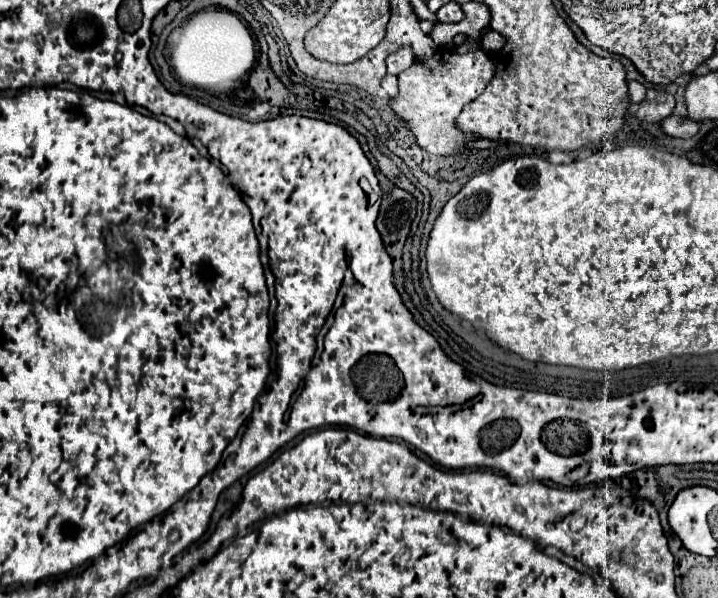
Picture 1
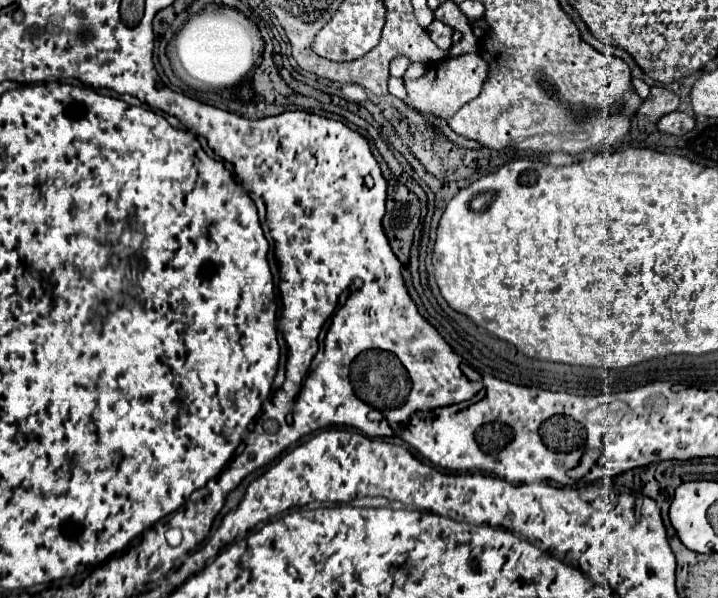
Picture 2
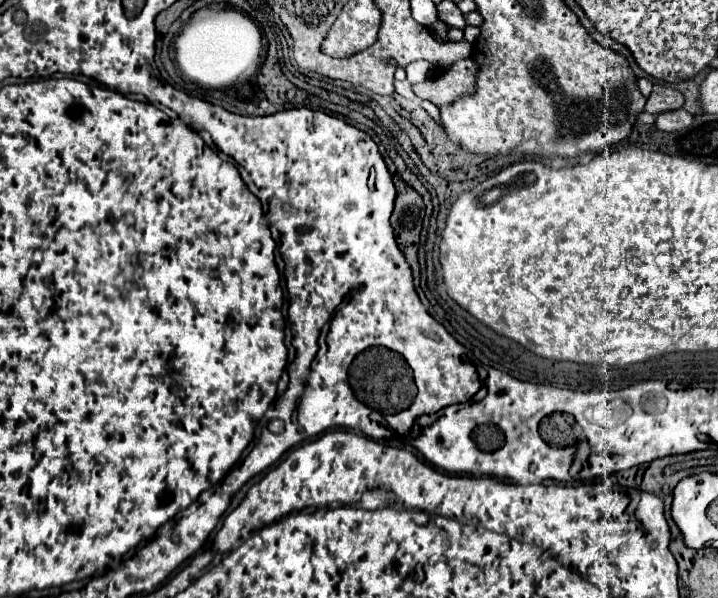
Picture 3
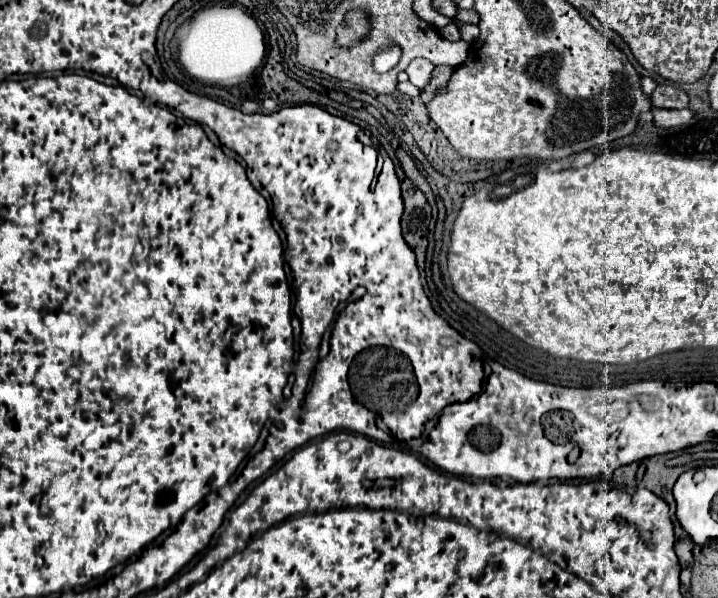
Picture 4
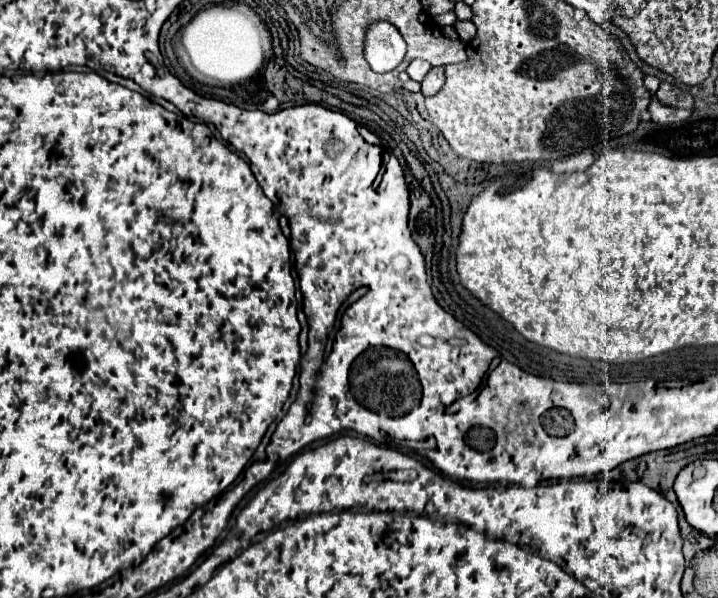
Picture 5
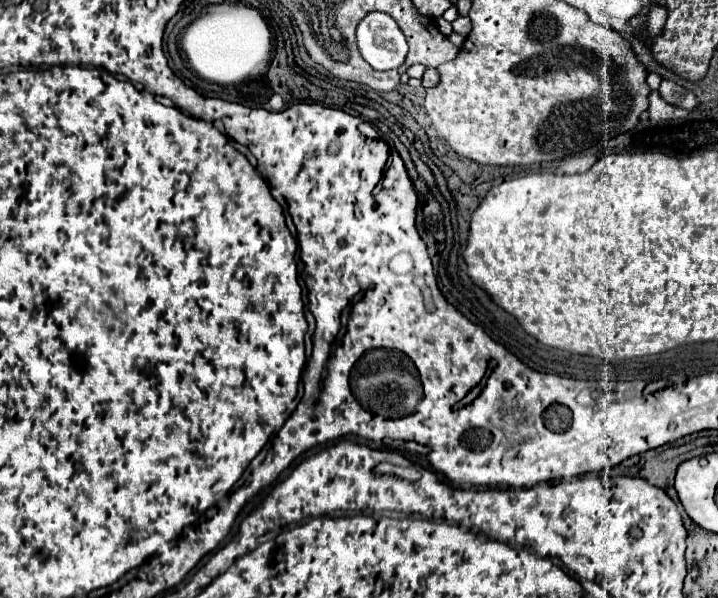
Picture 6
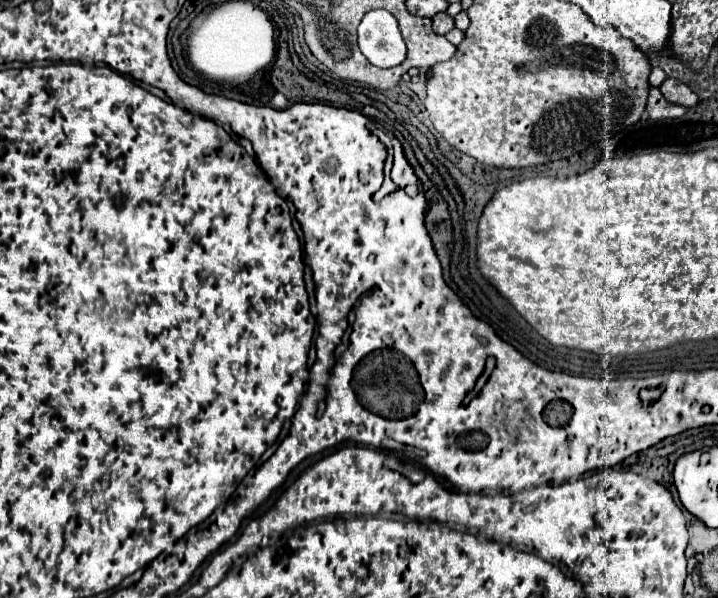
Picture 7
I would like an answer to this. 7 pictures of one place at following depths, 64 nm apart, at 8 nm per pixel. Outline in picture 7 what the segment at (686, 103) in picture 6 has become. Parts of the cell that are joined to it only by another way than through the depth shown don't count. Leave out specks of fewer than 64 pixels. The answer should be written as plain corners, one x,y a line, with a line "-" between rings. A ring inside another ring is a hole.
666,78
660,86
660,92
664,94
664,98
672,104
680,104
684,108
692,108
698,104
698,96
680,80
676,78

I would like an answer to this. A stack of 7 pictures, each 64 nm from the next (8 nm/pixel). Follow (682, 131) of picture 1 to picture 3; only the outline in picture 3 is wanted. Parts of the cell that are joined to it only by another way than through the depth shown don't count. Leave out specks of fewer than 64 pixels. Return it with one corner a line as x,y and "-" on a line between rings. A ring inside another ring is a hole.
684,108
676,110
676,112
666,112
656,116
656,128
662,132
678,132
684,130
692,124
692,114
688,114

